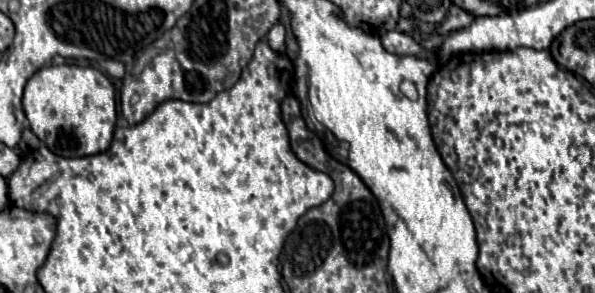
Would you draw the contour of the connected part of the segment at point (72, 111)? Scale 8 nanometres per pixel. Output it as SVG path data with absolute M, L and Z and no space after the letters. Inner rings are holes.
M48 65L32 75L24 87L24 113L30 129L60 157L96 155L110 147L116 125L114 85L94 67Z

